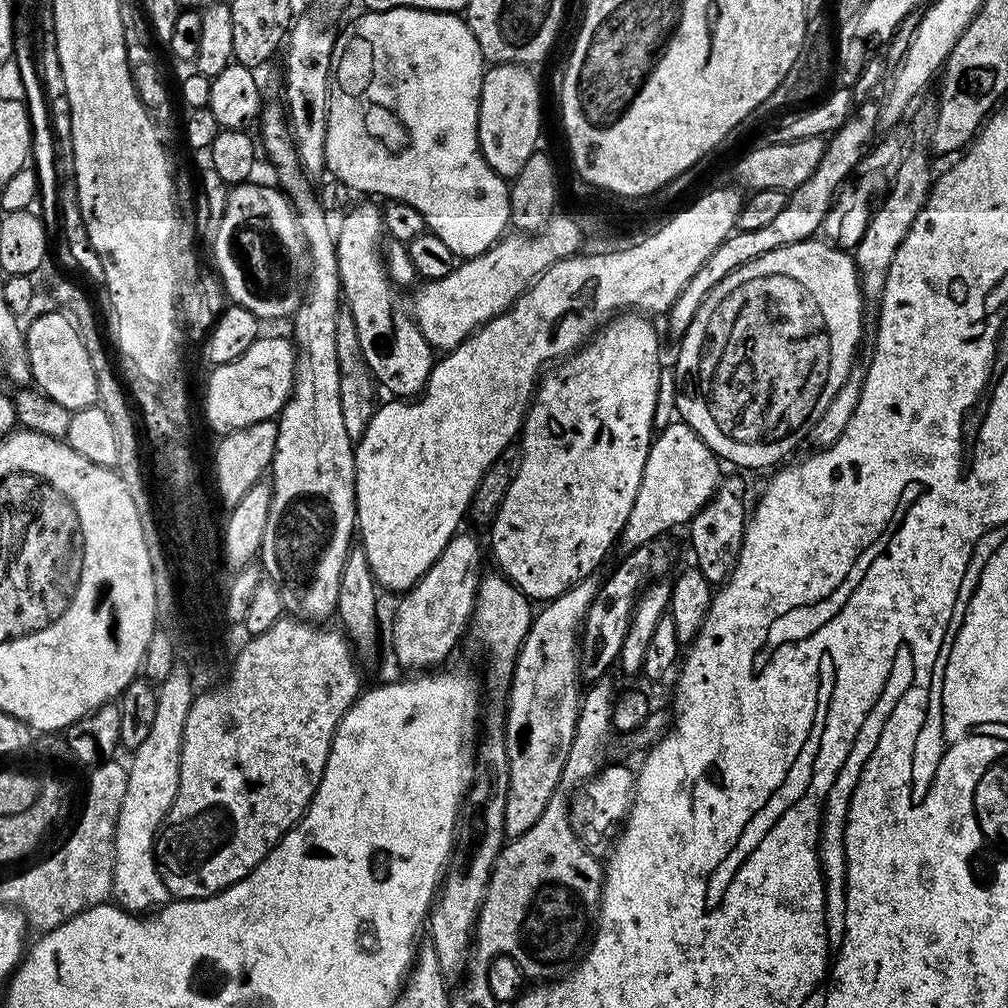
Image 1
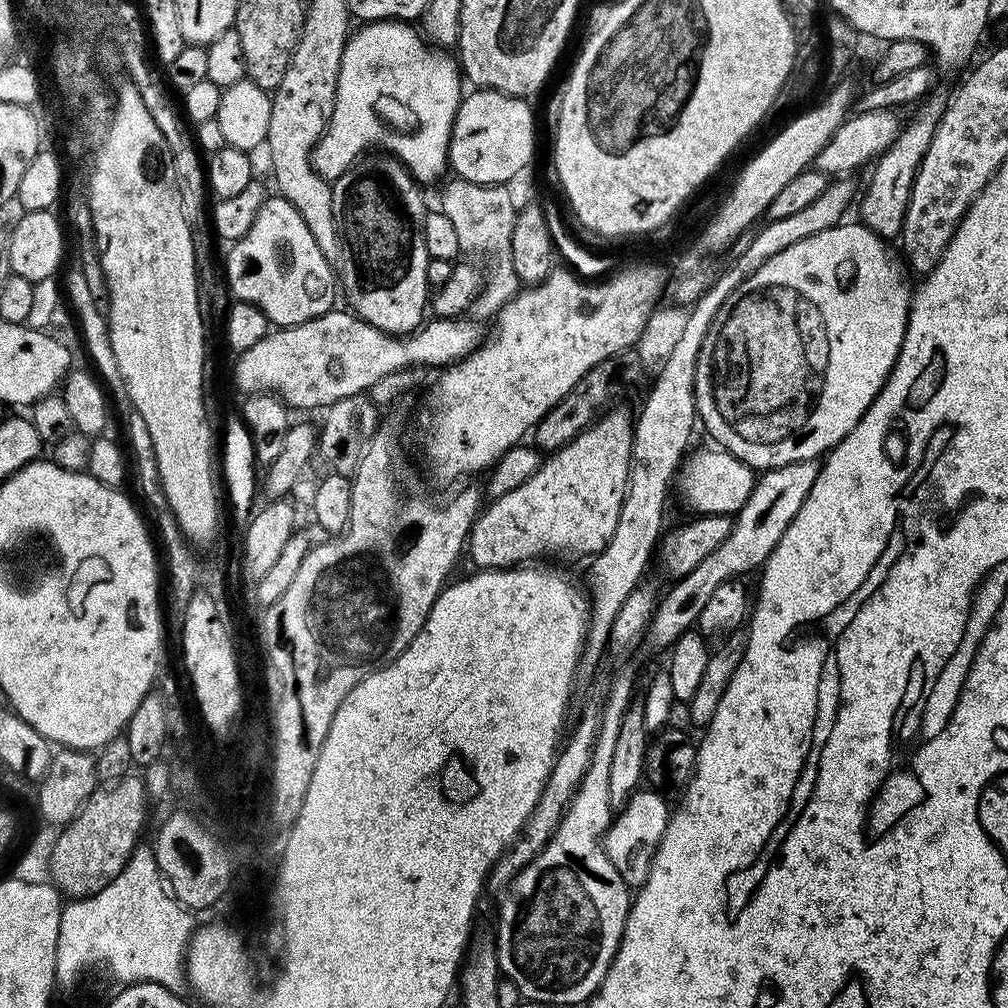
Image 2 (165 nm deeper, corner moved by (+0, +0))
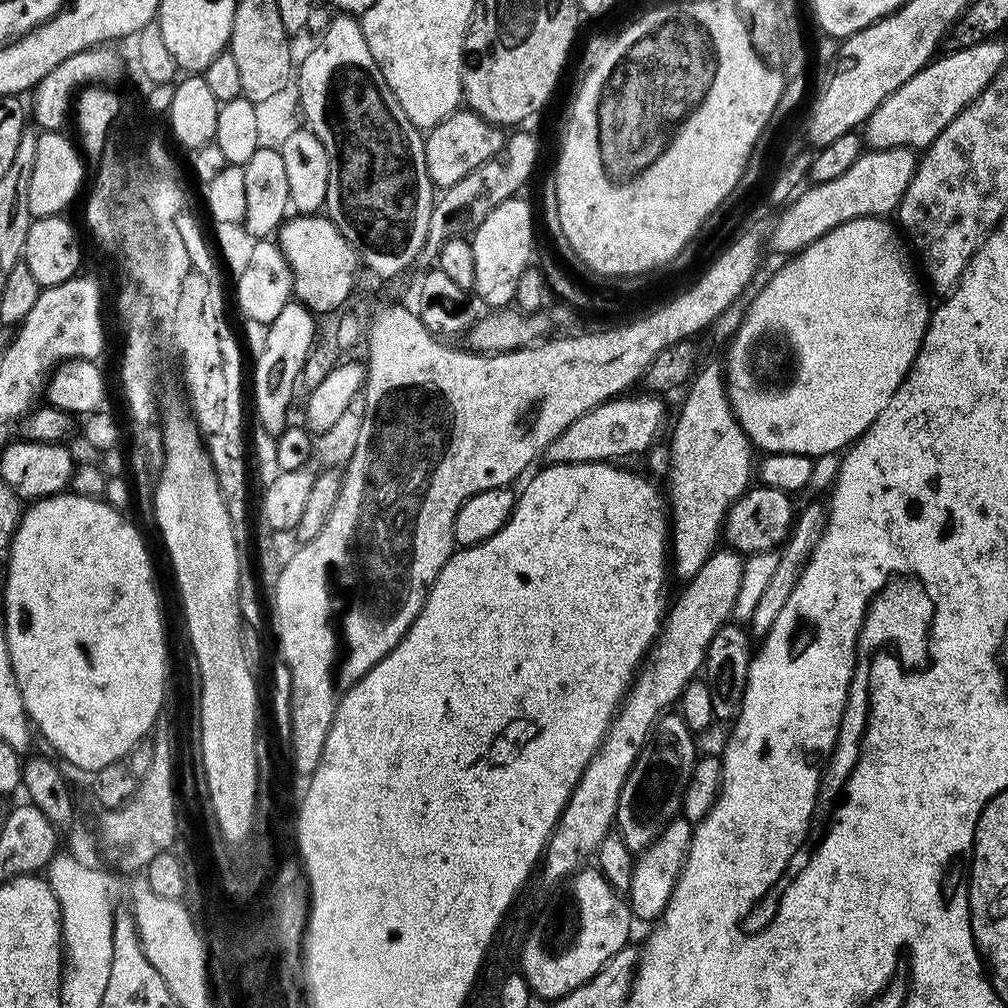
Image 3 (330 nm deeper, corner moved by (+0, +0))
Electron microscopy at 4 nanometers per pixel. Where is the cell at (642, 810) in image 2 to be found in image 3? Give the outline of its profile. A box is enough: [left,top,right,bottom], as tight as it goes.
[626,818,693,922]

